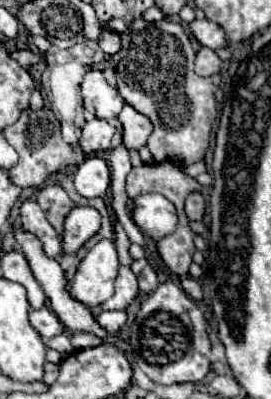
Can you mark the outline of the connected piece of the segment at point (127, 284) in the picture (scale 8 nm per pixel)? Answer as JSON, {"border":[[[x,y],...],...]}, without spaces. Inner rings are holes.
{"border":[[[120,266],[116,278],[116,292],[110,300],[102,304],[102,310],[124,310],[128,302],[134,302],[136,296],[138,296],[136,274],[128,266]]]}

